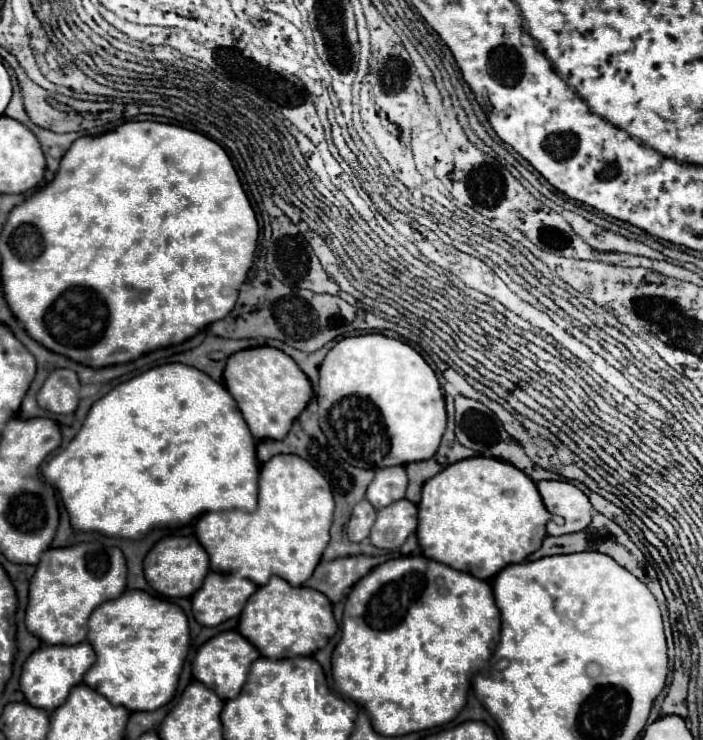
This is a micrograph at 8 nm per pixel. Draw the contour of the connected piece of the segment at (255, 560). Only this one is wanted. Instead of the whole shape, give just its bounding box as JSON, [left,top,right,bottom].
[196,454,334,586]

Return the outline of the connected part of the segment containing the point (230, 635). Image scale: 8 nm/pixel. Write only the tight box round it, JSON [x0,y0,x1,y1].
[192,630,260,700]

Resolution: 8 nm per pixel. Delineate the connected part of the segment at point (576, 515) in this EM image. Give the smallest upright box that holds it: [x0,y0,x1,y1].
[536,480,594,536]

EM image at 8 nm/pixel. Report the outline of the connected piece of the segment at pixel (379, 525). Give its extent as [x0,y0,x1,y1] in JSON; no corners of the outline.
[370,500,418,548]

